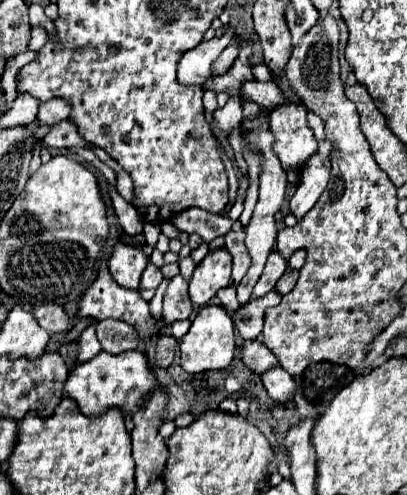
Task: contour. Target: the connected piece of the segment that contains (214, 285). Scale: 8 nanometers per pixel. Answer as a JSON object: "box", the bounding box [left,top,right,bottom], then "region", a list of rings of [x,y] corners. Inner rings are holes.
{"box":[190,249,232,307],"region":[[[218,249],[202,259],[190,279],[190,299],[194,305],[204,307],[218,293],[218,289],[230,285],[232,257],[228,251]]]}

